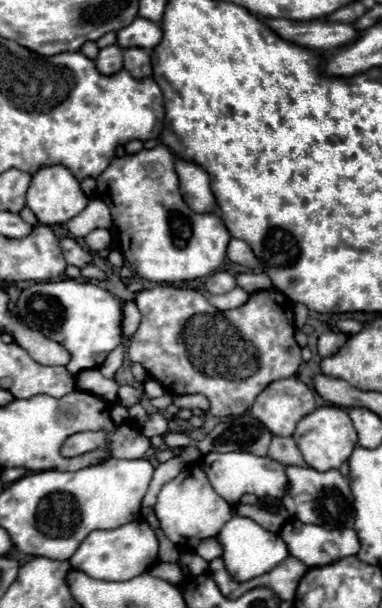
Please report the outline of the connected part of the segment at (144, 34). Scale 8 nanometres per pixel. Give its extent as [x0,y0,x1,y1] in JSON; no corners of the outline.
[118,16,162,50]

